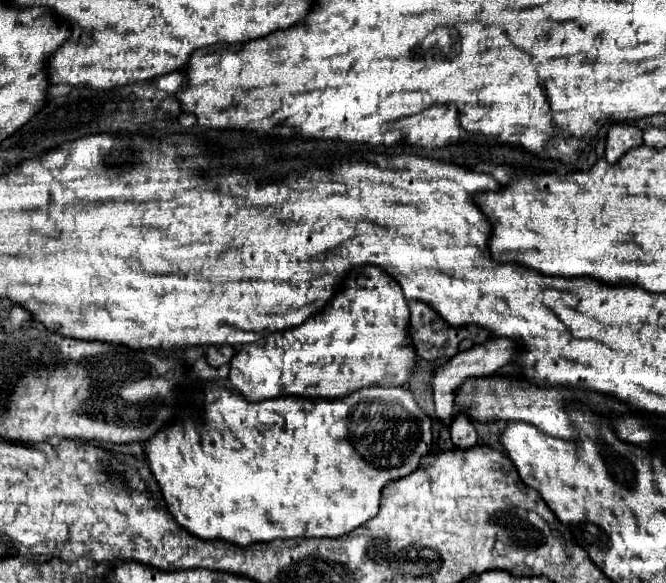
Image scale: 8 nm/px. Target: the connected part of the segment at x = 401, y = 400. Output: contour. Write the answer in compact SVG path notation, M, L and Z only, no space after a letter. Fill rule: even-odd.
M206 382L204 386L204 408L190 412L186 408L182 420L164 428L158 436L146 442L144 450L150 462L150 470L158 480L162 496L170 508L174 520L186 528L192 536L200 536L202 540L224 540L238 546L250 546L254 542L270 542L276 538L338 538L354 528L362 526L370 518L378 514L380 492L382 488L398 478L412 474L420 466L420 458L428 454L432 446L432 418L416 404L414 394L406 388L360 388L350 396L342 396L338 400L310 400L310 398L278 398L278 400L264 400L264 402L248 402L246 398L232 394L230 390ZM416 436L416 448L408 442Z

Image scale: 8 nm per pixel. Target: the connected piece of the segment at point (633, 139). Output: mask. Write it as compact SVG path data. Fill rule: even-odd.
M614 124L606 136L606 160L616 164L630 148L642 146L642 130L636 126Z

